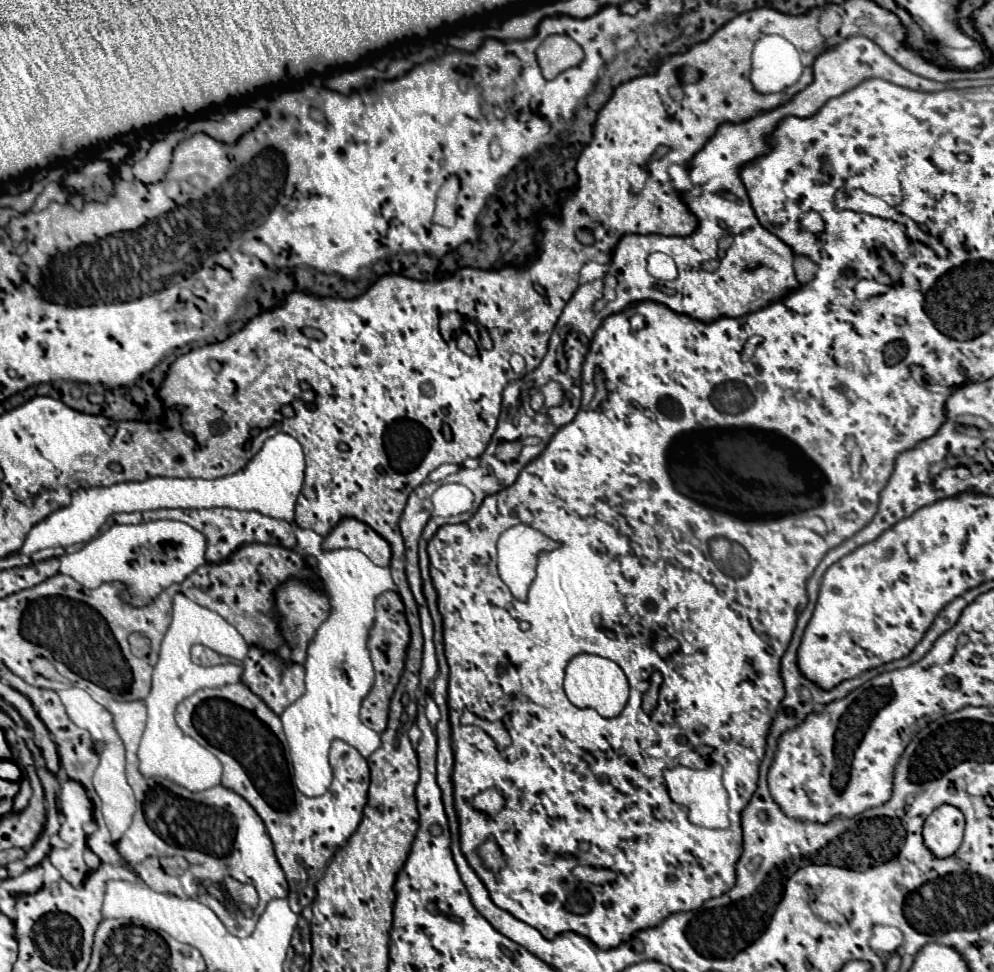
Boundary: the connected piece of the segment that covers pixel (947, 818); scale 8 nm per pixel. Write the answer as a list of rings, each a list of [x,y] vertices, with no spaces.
[[[944,803],[938,809],[934,809],[932,815],[934,815],[934,827],[930,827],[930,817],[924,823],[926,847],[938,857],[954,855],[962,843],[962,833],[966,823],[962,811],[954,805]]]

